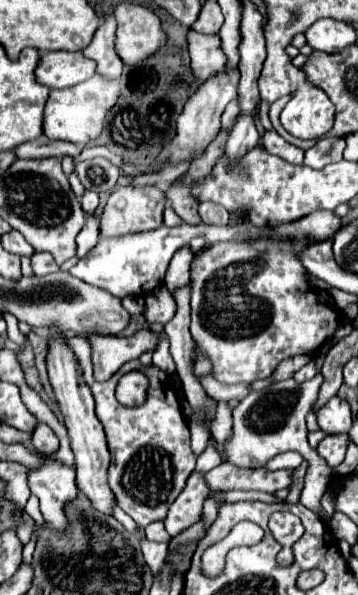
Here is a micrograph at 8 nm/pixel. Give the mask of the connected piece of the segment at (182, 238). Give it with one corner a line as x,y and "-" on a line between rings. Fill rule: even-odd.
182,224
178,228
168,228
168,226
160,226
158,230
150,230
144,234
128,234
124,238
102,238
74,268
72,268
72,276
88,282
90,286
102,288
118,298
124,298
128,294
132,296
148,296
154,288
158,288
164,282
168,264
172,260
172,254
184,246
186,242
190,242
196,236
204,236
210,242
218,242
218,240
228,240
234,238
238,234
258,234
260,230
252,224
244,224
244,226
188,226

